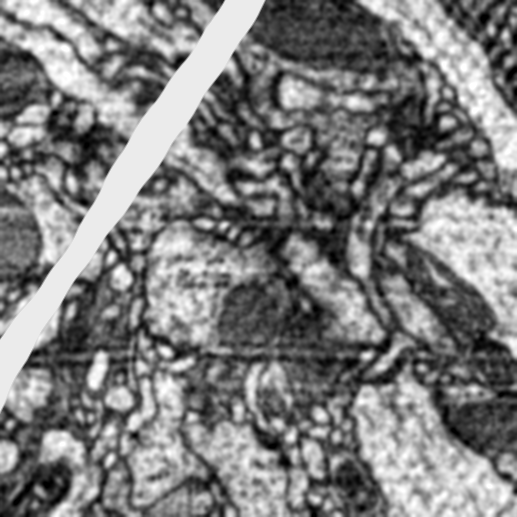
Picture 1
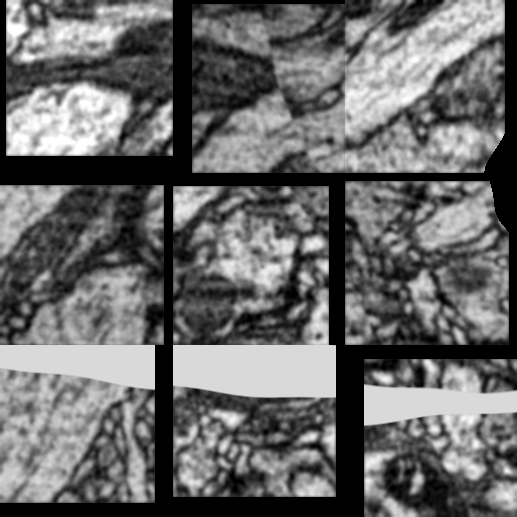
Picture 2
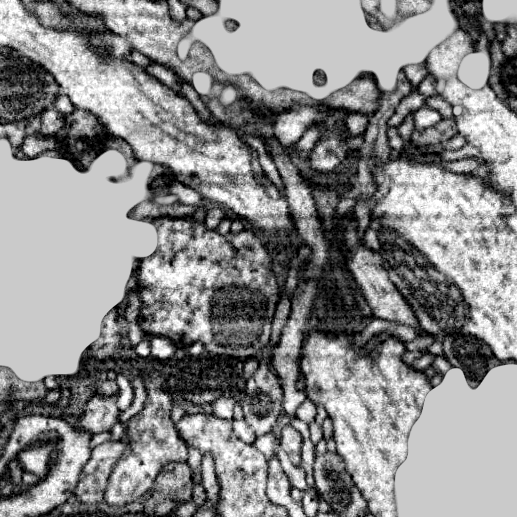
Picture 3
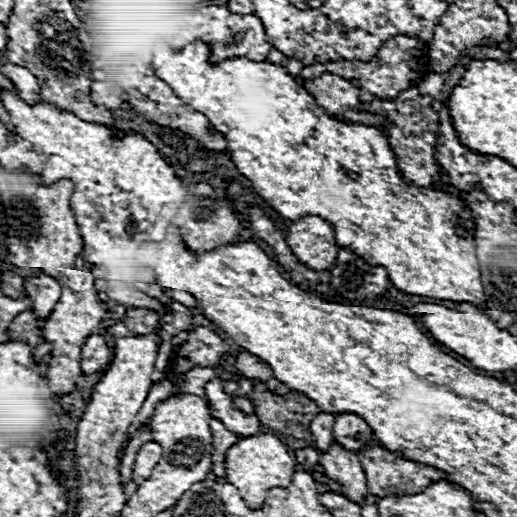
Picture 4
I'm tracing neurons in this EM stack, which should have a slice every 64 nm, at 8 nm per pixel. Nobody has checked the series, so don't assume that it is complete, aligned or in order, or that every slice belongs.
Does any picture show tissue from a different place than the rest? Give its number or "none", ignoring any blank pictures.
4

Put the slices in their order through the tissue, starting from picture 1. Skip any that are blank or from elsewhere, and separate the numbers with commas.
1, 3, 2

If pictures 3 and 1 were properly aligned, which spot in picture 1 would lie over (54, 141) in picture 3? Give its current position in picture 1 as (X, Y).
(40, 133)

